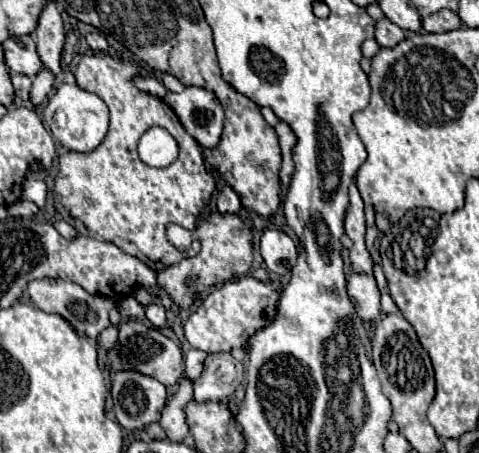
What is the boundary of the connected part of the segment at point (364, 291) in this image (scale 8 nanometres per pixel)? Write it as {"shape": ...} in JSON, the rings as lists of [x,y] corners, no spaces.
{"shape":[[[352,273],[348,279],[348,295],[362,321],[376,321],[380,317],[380,291],[372,275]]]}

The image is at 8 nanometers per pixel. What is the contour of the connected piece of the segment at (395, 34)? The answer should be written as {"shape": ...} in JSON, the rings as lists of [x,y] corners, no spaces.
{"shape":[[[388,19],[376,23],[376,41],[380,47],[396,47],[404,39],[404,31]]]}

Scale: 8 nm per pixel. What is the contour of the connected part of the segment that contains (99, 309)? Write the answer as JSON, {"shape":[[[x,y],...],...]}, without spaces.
{"shape":[[[40,279],[40,281],[32,281],[28,285],[28,295],[30,295],[32,303],[38,305],[42,311],[62,315],[78,333],[84,333],[86,337],[96,339],[110,325],[110,319],[108,319],[108,307],[110,307],[108,301],[110,299],[100,297],[100,295],[90,295],[76,283],[60,281],[60,279]]]}

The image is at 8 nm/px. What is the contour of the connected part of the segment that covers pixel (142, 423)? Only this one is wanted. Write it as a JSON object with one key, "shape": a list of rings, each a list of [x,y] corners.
{"shape":[[[122,371],[114,375],[112,399],[118,423],[136,431],[160,419],[168,395],[160,381],[136,371]]]}

